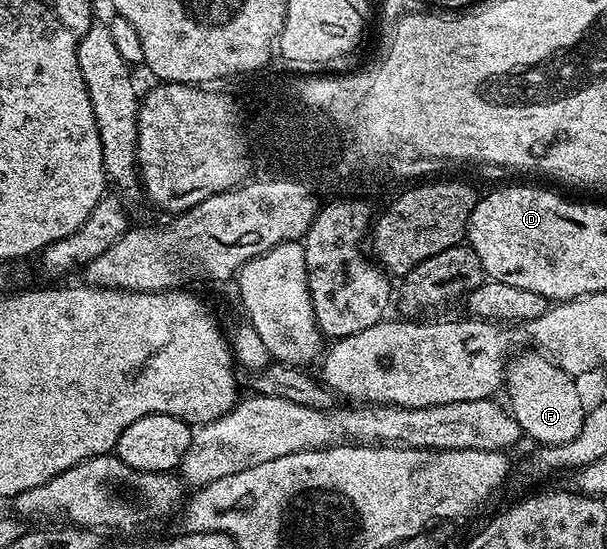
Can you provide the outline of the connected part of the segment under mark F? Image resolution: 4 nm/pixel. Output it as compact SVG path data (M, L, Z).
M529 351L505 365L504 393L510 399L509 411L523 433L535 440L535 445L572 442L572 438L576 438L576 434L580 432L587 414L587 409L582 408L582 396L574 385L577 384L575 377L556 367L541 351Z

